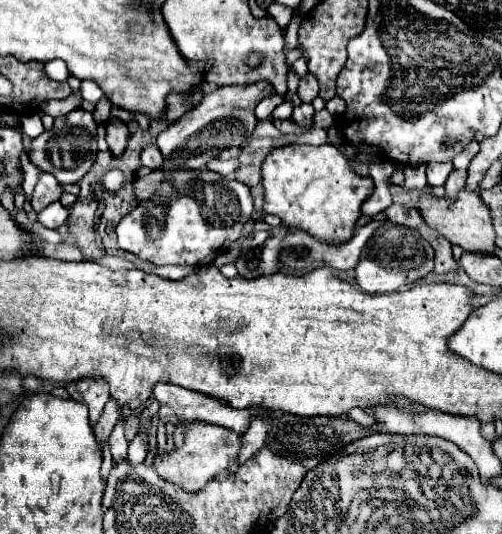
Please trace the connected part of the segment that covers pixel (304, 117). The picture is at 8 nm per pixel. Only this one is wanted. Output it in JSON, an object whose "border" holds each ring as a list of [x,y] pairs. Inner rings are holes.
{"border":[[[303,103],[301,107],[297,107],[293,111],[293,119],[297,125],[301,125],[303,129],[311,129],[313,127],[313,115],[315,115],[315,109],[311,103]]]}

